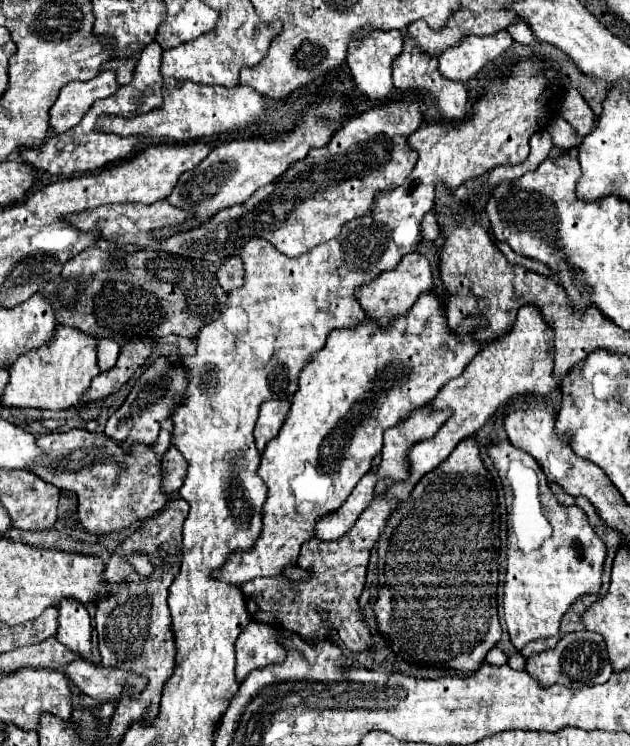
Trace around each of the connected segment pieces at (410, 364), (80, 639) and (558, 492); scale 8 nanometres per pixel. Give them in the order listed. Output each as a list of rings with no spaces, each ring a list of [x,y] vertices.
[[[423,294],[409,314],[393,320],[389,328],[383,328],[367,318],[355,328],[333,330],[325,348],[317,352],[311,358],[309,368],[301,372],[299,390],[293,396],[289,416],[277,438],[273,438],[261,452],[257,474],[269,488],[267,502],[263,506],[261,536],[251,550],[233,554],[233,558],[217,570],[217,578],[241,586],[257,576],[281,576],[287,566],[297,564],[301,544],[315,536],[317,520],[339,510],[357,482],[371,470],[373,458],[383,450],[383,432],[409,418],[417,408],[429,404],[437,396],[437,390],[447,380],[457,378],[479,352],[481,344],[471,340],[467,334],[481,324],[481,318],[467,318],[459,332],[451,332],[445,316],[441,314],[437,296]]]
[[[61,602],[59,606],[59,630],[57,638],[71,652],[79,654],[87,662],[91,656],[91,618],[85,606],[79,602]]]
[[[551,482],[549,486],[551,486],[551,490],[553,490],[555,498],[559,500],[559,504],[563,504],[563,506],[573,506],[573,504],[575,504],[575,498],[573,498],[571,494],[567,494],[567,492],[565,492],[561,486],[557,486],[555,482]]]

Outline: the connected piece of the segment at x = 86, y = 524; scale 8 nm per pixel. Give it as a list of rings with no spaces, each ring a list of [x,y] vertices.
[[[83,428],[43,434],[37,438],[37,444],[45,450],[45,462],[41,462],[41,470],[35,470],[35,474],[41,480],[79,496],[79,522],[89,534],[119,534],[131,524],[155,516],[169,500],[161,488],[161,460],[149,444],[133,442],[129,450],[125,450],[103,432],[87,432]]]

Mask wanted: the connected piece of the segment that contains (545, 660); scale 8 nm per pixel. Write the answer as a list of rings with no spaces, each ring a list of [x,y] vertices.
[[[589,630],[565,634],[555,648],[529,656],[525,664],[525,672],[533,676],[539,682],[539,686],[545,686],[545,688],[553,684],[561,684],[567,688],[595,686],[595,684],[603,684],[613,674],[603,636],[597,632],[589,632]]]

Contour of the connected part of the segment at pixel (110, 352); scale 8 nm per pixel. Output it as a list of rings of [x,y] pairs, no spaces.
[[[101,338],[97,340],[97,360],[99,360],[99,368],[101,372],[107,372],[115,366],[117,358],[119,358],[119,344],[113,342],[113,340],[107,340],[107,338]]]

